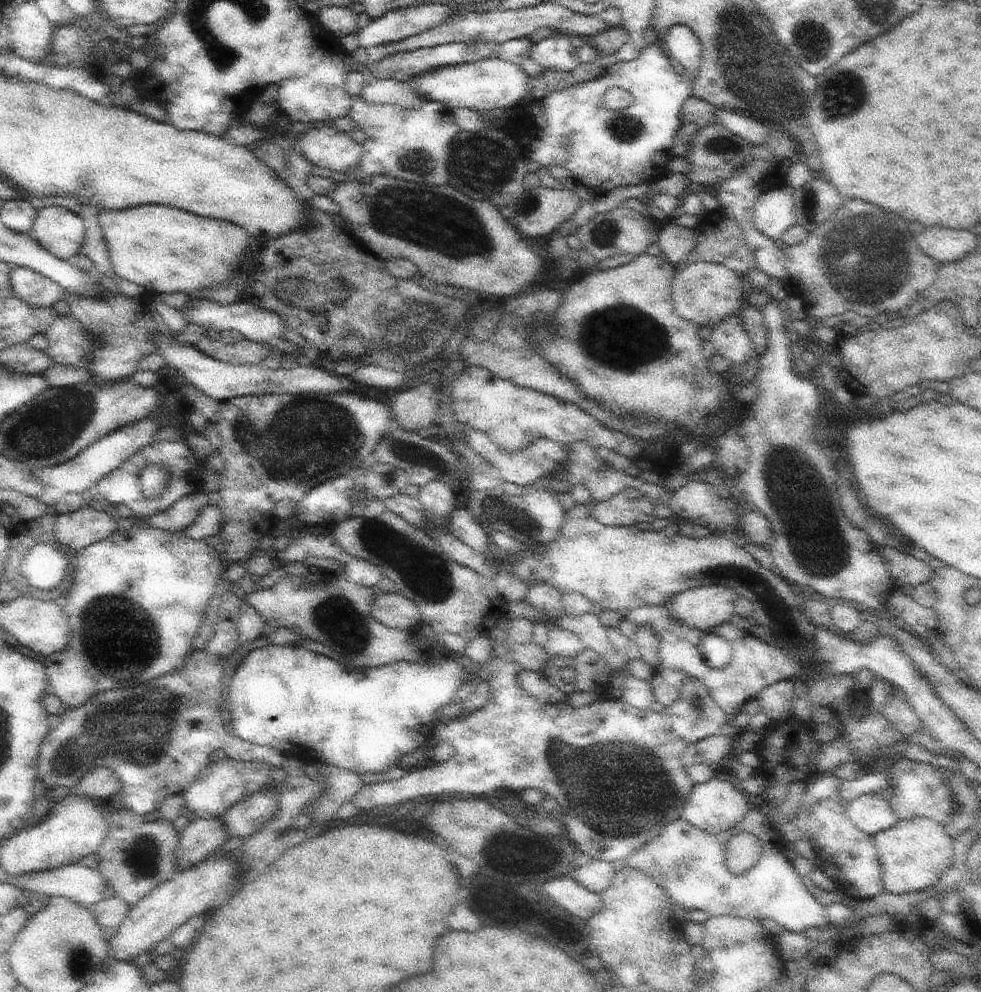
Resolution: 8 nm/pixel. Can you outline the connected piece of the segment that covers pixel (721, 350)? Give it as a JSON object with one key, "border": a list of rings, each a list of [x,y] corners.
{"border":[[[741,313],[726,318],[725,321],[720,322],[718,326],[713,328],[713,334],[709,336],[710,341],[714,345],[715,355],[725,357],[731,364],[742,364],[754,358],[756,352],[754,350],[754,342],[746,332]]]}

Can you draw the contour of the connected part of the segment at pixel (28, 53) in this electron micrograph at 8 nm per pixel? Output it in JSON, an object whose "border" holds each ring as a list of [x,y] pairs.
{"border":[[[35,2],[18,6],[9,23],[13,53],[21,58],[42,62],[52,52],[54,24]]]}

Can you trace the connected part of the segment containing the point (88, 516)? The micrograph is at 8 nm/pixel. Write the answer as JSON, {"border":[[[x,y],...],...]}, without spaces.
{"border":[[[87,504],[75,512],[58,515],[54,535],[60,546],[78,552],[105,540],[119,528],[118,518],[112,518],[110,514],[95,510]]]}

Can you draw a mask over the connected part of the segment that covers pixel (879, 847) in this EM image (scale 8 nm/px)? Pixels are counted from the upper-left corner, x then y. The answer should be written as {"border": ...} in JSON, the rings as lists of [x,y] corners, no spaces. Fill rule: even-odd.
{"border":[[[930,818],[899,821],[893,828],[878,832],[873,840],[882,866],[884,889],[893,895],[927,891],[953,868],[954,842],[944,825]]]}

